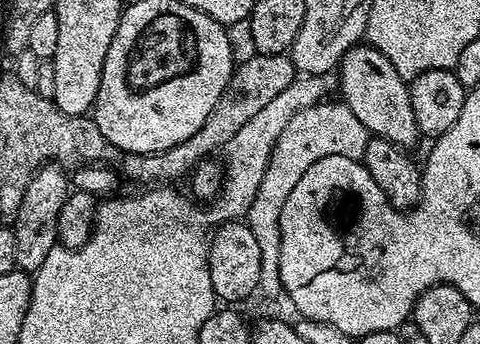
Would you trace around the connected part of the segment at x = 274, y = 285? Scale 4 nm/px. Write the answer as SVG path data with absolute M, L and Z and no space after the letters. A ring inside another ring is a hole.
M326 100L319 105L304 108L296 114L294 121L288 123L285 131L279 134L278 139L274 142L274 147L270 150L270 159L254 196L254 203L250 205L248 225L252 236L256 236L257 246L260 247L260 280L257 293L263 294L266 298L279 297L281 299L284 294L278 271L280 268L280 224L277 216L282 201L286 198L286 193L294 187L296 180L300 180L300 176L304 172L308 172L308 168L312 168L312 164L316 164L316 160L324 160L324 156L348 156L361 160L372 137L370 131L366 130L364 124L360 124L360 119L352 113L352 108L348 108L346 103L341 100L330 101Z

